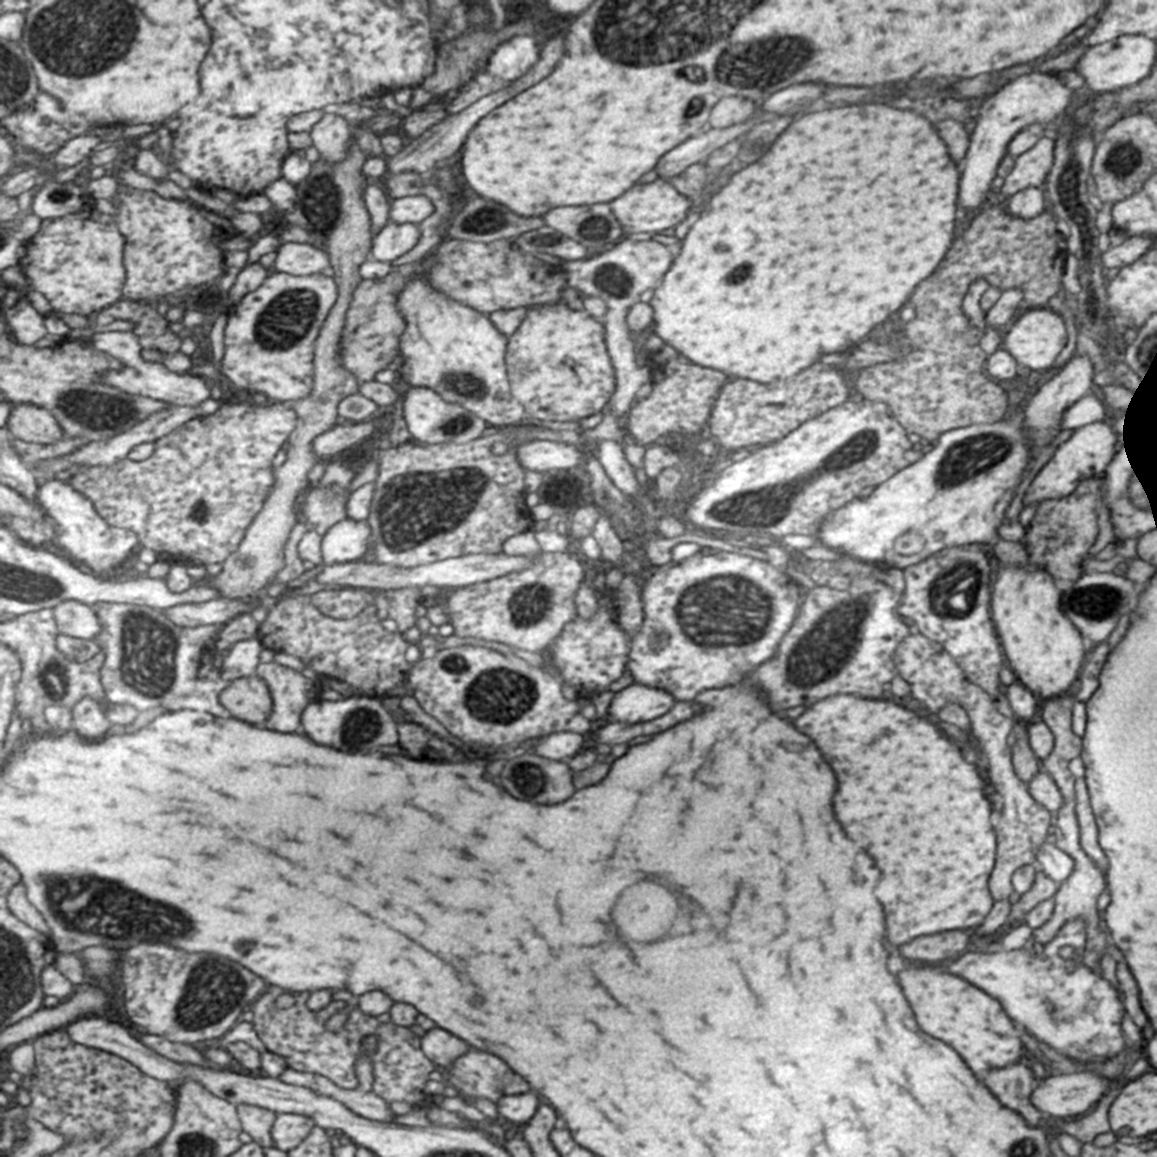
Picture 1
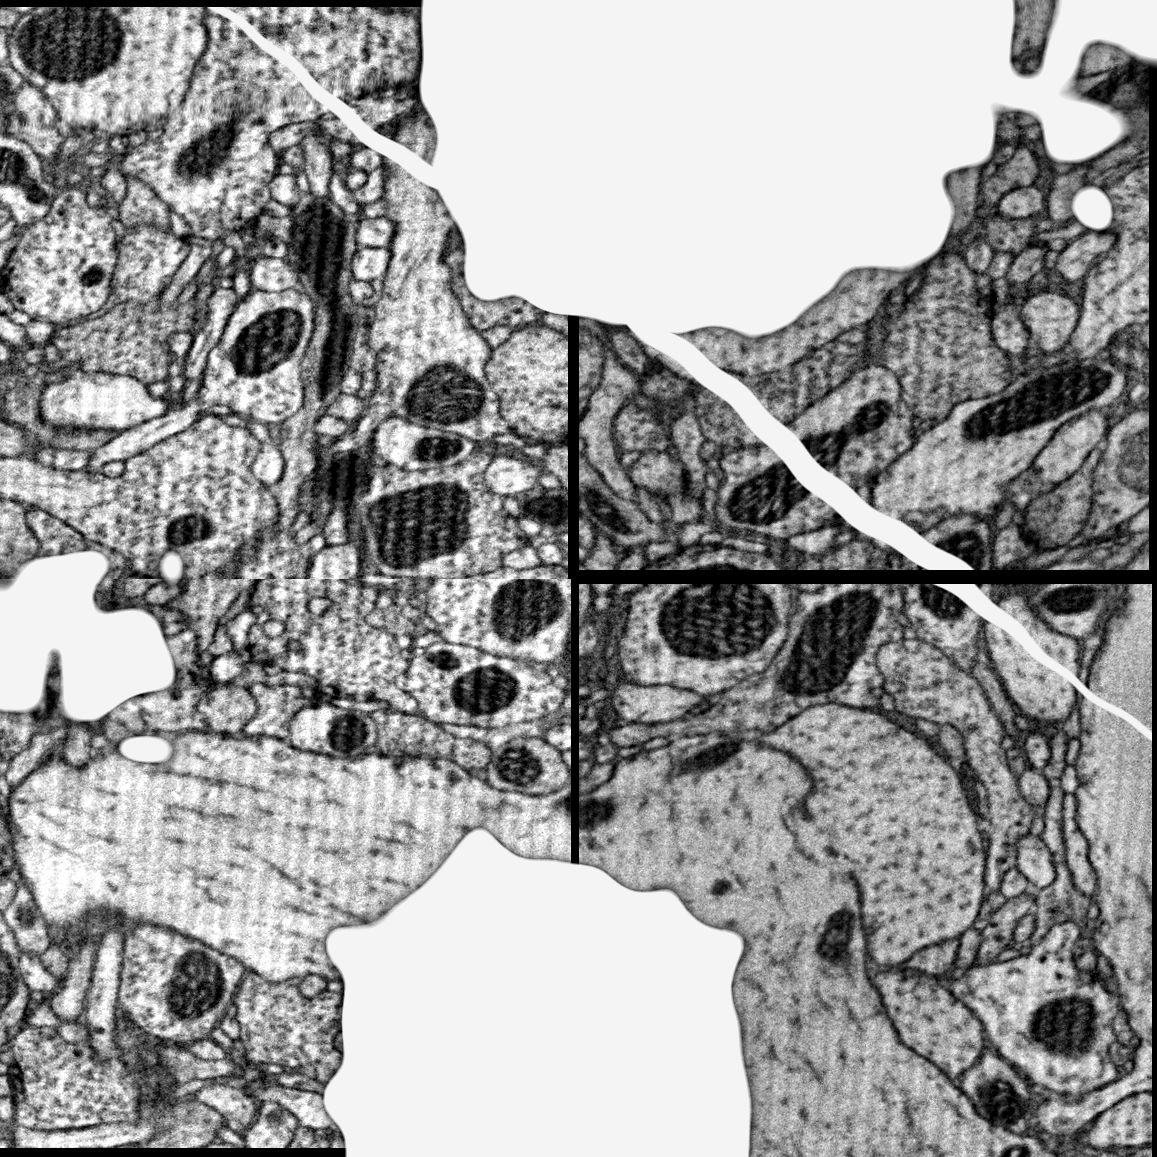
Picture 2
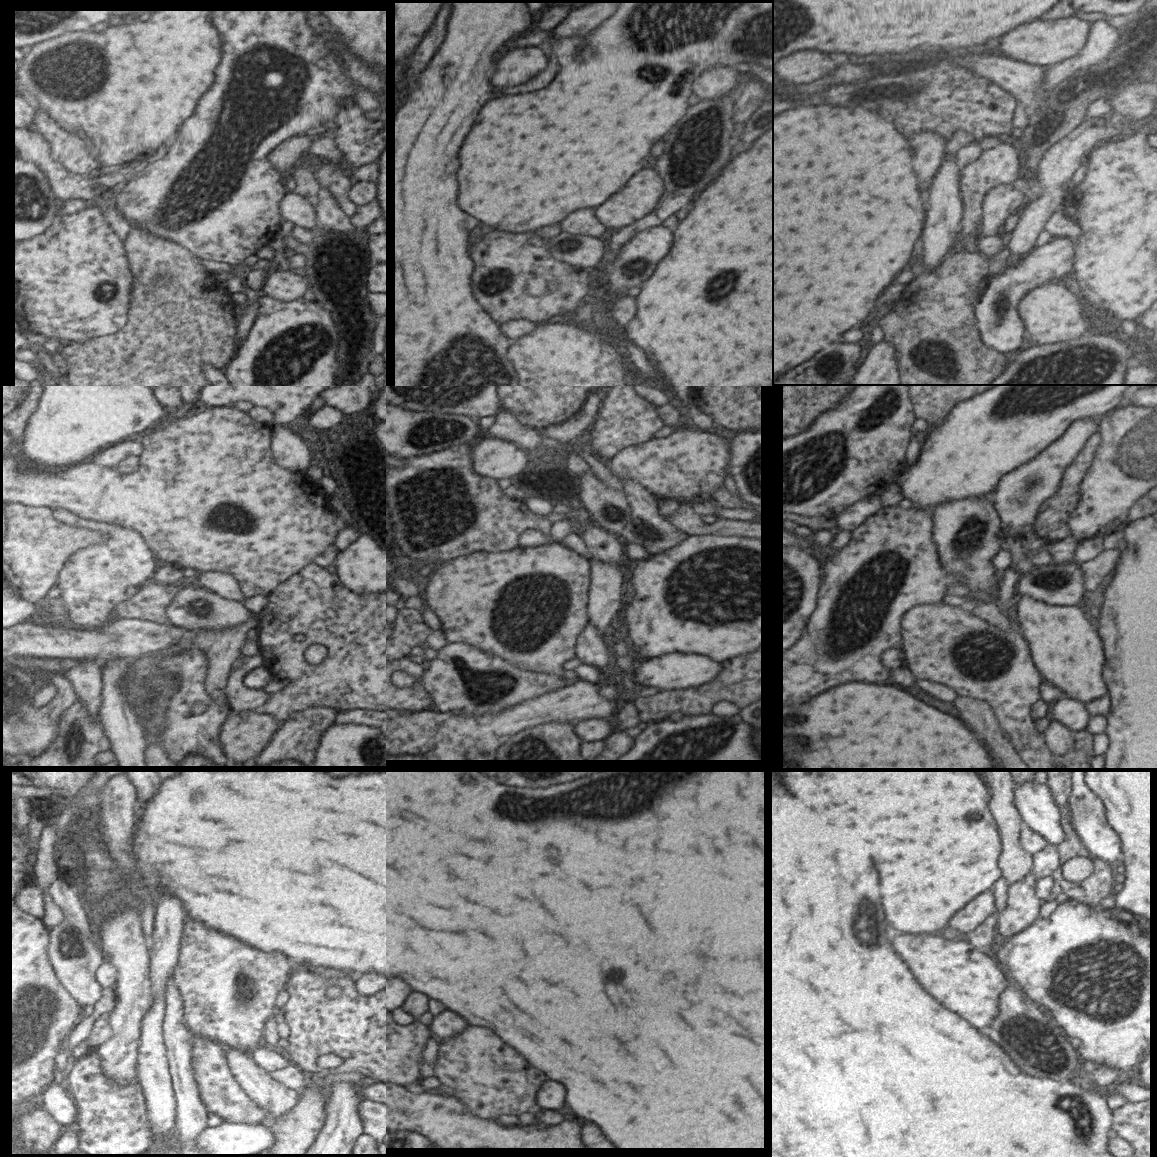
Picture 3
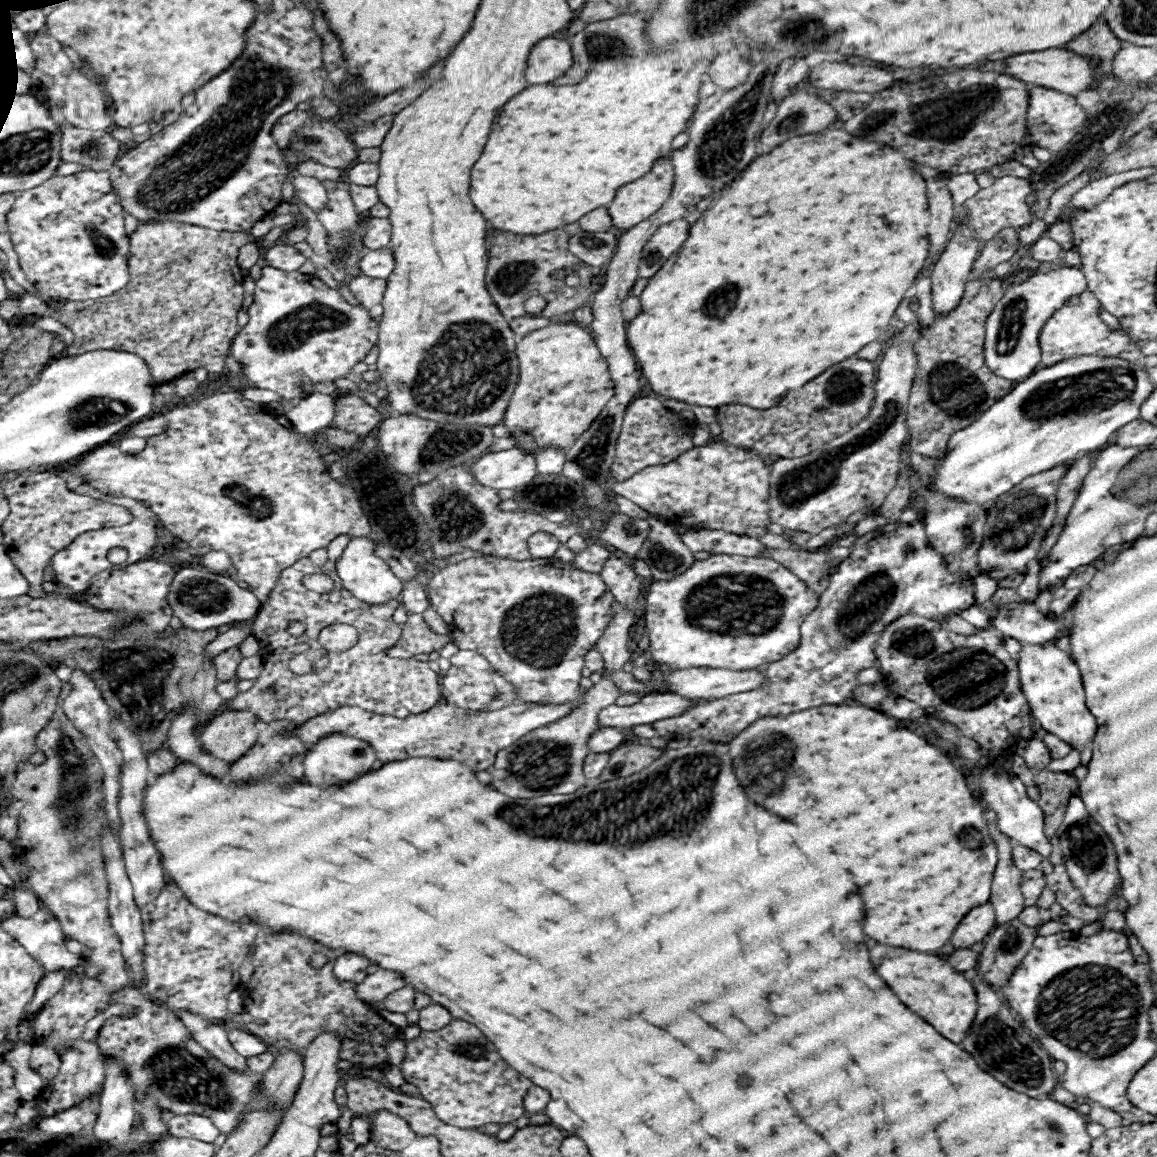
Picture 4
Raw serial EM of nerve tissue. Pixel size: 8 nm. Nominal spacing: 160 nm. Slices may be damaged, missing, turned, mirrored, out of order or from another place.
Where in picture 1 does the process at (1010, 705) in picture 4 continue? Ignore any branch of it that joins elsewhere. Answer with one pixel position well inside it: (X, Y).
(933, 678)

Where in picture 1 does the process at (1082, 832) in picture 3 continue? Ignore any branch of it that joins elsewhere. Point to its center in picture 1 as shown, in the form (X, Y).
(1088, 830)

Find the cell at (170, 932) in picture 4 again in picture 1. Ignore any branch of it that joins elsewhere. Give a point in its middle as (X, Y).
(189, 998)

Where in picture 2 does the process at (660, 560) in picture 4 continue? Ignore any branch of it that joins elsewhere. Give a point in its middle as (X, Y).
(595, 426)

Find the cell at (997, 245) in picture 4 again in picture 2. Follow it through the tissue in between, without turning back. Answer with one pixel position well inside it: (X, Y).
(1025, 203)

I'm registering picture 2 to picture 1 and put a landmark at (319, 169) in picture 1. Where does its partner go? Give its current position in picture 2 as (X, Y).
(304, 181)

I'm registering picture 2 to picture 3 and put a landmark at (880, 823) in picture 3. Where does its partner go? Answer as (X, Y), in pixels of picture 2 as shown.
(864, 850)

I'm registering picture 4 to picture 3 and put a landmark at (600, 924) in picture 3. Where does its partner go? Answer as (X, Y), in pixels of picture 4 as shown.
(589, 934)

